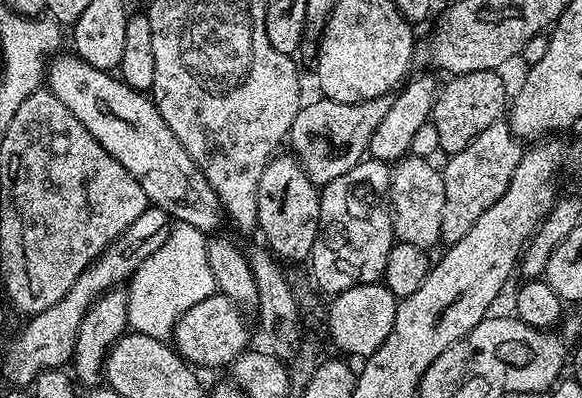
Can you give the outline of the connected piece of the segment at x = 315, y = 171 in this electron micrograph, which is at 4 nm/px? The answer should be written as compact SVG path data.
M378 96L375 100L366 100L360 104L318 99L312 104L304 103L297 118L293 118L289 145L295 159L306 170L307 177L317 186L322 186L353 170L353 166L357 166L368 155L373 130L381 126L382 119L391 108L392 97Z

